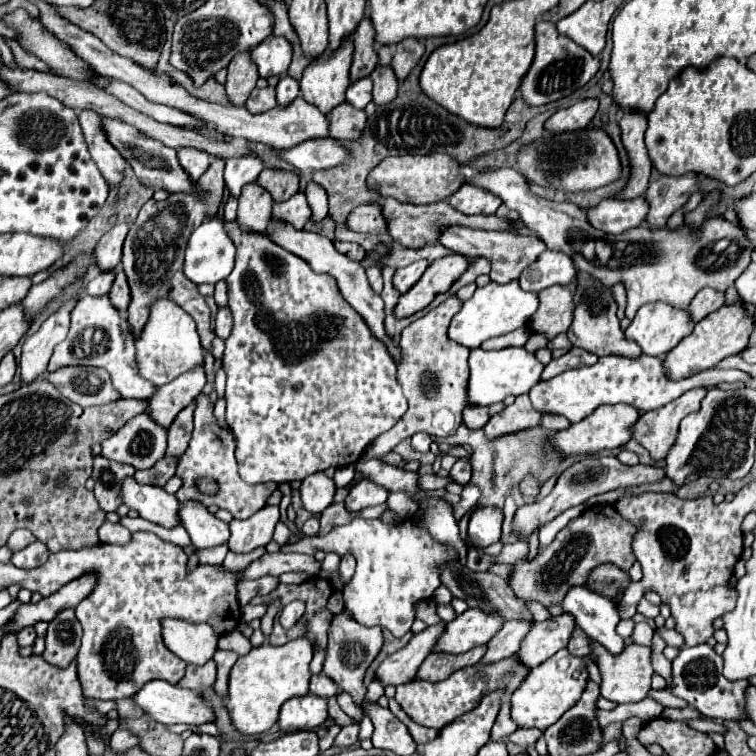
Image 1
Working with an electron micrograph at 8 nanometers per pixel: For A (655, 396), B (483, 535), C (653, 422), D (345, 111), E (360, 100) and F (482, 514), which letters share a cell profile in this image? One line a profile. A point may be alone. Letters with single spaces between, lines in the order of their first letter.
A
B F
C
D
E

